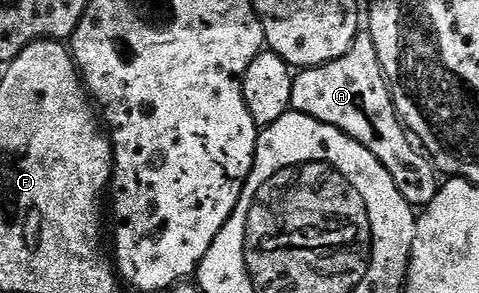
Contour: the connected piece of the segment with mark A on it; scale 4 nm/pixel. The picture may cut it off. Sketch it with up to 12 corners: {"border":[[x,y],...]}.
{"border":[[370,33],[300,69],[294,113],[369,148],[412,208],[439,191]]}

